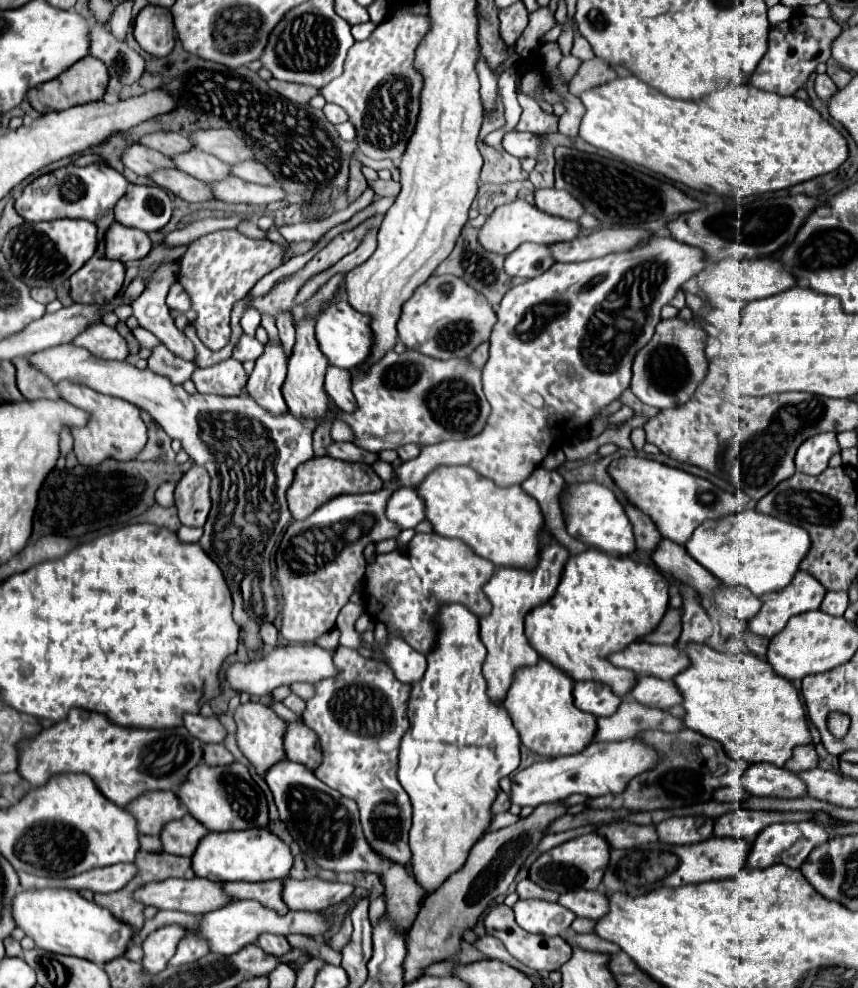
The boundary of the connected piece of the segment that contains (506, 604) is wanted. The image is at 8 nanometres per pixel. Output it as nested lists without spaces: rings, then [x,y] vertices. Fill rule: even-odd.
[[[546,525],[540,529],[538,541],[540,541],[540,553],[538,553],[538,563],[534,569],[498,567],[494,575],[488,579],[488,583],[484,585],[484,593],[492,603],[492,611],[480,617],[480,639],[484,641],[488,649],[488,657],[484,661],[484,677],[488,681],[488,695],[496,701],[506,697],[506,691],[512,683],[512,675],[518,667],[534,665],[538,661],[538,653],[530,645],[524,633],[524,617],[528,611],[532,611],[540,603],[546,603],[554,595],[564,563],[570,555],[570,551],[550,533]]]

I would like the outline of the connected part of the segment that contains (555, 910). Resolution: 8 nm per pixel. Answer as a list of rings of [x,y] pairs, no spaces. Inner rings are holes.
[[[520,899],[512,909],[516,913],[516,923],[524,931],[538,935],[566,935],[576,919],[576,915],[560,903],[540,899]]]

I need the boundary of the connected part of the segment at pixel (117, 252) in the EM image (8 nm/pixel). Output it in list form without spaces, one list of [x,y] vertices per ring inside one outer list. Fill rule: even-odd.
[[[114,223],[106,233],[106,255],[122,263],[138,261],[152,249],[152,241],[146,231],[136,227],[124,227]]]

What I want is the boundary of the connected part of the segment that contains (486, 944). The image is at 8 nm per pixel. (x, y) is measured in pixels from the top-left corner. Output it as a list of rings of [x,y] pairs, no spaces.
[[[484,935],[480,939],[474,941],[474,947],[484,953],[488,959],[498,959],[498,961],[506,961],[510,963],[512,967],[518,967],[518,969],[524,969],[524,965],[516,963],[516,959],[506,951],[506,947],[496,939],[496,937],[490,937],[490,935]]]

